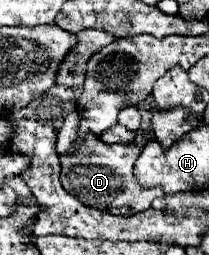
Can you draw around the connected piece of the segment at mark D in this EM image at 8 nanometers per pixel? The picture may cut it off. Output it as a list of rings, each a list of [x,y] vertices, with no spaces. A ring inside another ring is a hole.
[[[77,110],[69,112],[65,118],[65,124],[57,133],[57,154],[61,158],[61,184],[63,188],[79,198],[85,206],[99,208],[99,210],[111,210],[127,206],[131,210],[145,210],[151,206],[155,198],[163,196],[163,190],[159,188],[147,188],[139,186],[133,176],[133,164],[139,156],[139,148],[133,144],[105,144],[97,136],[87,136],[81,146],[75,146],[77,132],[81,122],[81,116]]]

